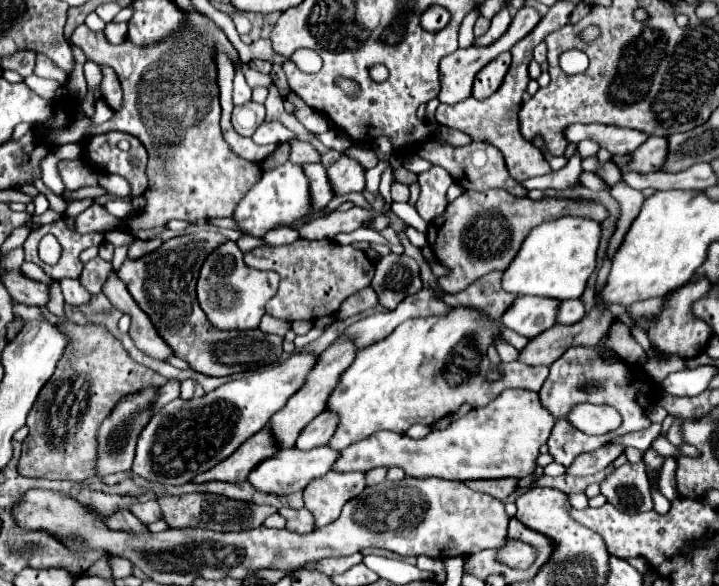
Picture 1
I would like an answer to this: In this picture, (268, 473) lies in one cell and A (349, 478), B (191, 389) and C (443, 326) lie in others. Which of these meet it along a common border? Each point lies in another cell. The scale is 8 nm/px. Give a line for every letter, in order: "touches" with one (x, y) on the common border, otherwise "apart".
A: touches (316, 477)
B: apart
C: touches (333, 448)

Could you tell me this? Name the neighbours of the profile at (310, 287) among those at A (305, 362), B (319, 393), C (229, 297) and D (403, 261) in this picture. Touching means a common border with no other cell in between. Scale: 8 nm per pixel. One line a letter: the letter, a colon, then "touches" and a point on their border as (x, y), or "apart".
A: apart
B: apart
C: touches (263, 270)
D: touches (374, 273)

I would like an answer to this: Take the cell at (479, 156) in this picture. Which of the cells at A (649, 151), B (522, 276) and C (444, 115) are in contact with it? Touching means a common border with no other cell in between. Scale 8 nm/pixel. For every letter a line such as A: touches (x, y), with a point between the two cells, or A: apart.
A: apart
B: apart
C: touches (501, 155)

